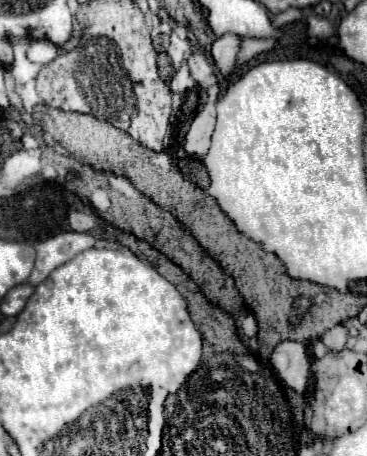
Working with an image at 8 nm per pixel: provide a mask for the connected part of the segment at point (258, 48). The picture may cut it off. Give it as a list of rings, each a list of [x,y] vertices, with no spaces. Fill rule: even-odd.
[[[245,39],[243,47],[239,47],[239,65],[247,63],[249,59],[263,51],[269,51],[273,45],[275,45],[273,39]]]

